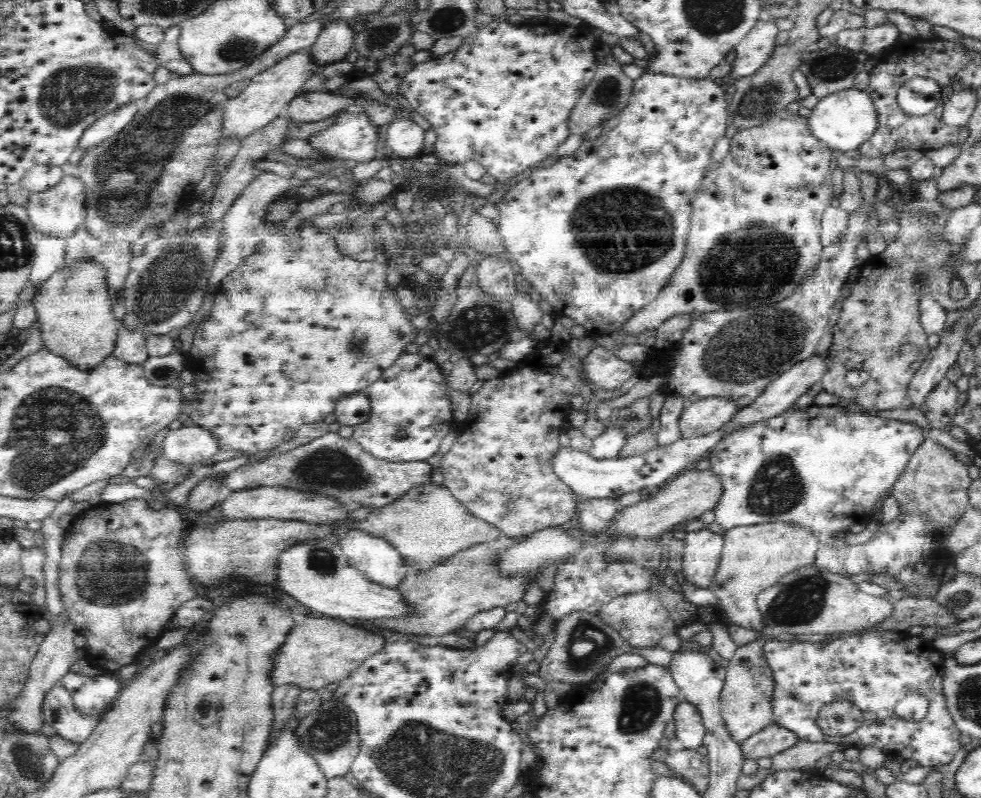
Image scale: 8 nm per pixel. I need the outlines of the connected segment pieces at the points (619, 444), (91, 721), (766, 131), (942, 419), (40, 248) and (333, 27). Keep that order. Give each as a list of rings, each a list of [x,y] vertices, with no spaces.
[[[614,414],[602,421],[606,429],[602,434],[593,438],[588,452],[594,458],[614,458],[627,445],[630,434],[616,421]]]
[[[61,682],[47,689],[41,706],[44,722],[52,725],[62,738],[83,742],[92,734],[99,719],[85,717],[75,708],[70,692]]]
[[[785,109],[776,113],[768,122],[763,122],[752,128],[738,130],[730,140],[730,152],[728,152],[726,158],[714,170],[708,169],[705,176],[700,179],[700,184],[696,186],[691,212],[688,216],[688,234],[686,234],[684,242],[684,258],[682,258],[677,270],[671,276],[668,285],[664,286],[652,302],[638,309],[628,320],[620,322],[615,332],[624,335],[624,337],[631,337],[647,330],[656,330],[664,320],[668,320],[676,314],[682,314],[682,312],[691,313],[694,310],[699,310],[704,313],[708,310],[722,310],[725,307],[754,307],[766,302],[778,302],[785,295],[788,295],[801,282],[805,274],[804,270],[808,270],[816,262],[817,255],[822,250],[819,239],[820,221],[826,208],[835,197],[831,182],[833,172],[830,169],[830,163],[832,158],[832,150],[810,133],[808,121],[804,117]]]
[[[946,377],[940,378],[940,382],[936,382],[932,390],[928,390],[928,394],[924,396],[924,402],[917,406],[917,409],[922,411],[934,425],[934,429],[947,429],[949,416],[956,412],[959,391],[954,383]]]
[[[42,233],[35,244],[34,268],[30,278],[36,286],[48,279],[58,267],[66,264],[66,241],[64,235]]]
[[[346,21],[333,22],[326,25],[317,41],[308,48],[308,58],[316,68],[340,62],[353,46],[354,32]]]

